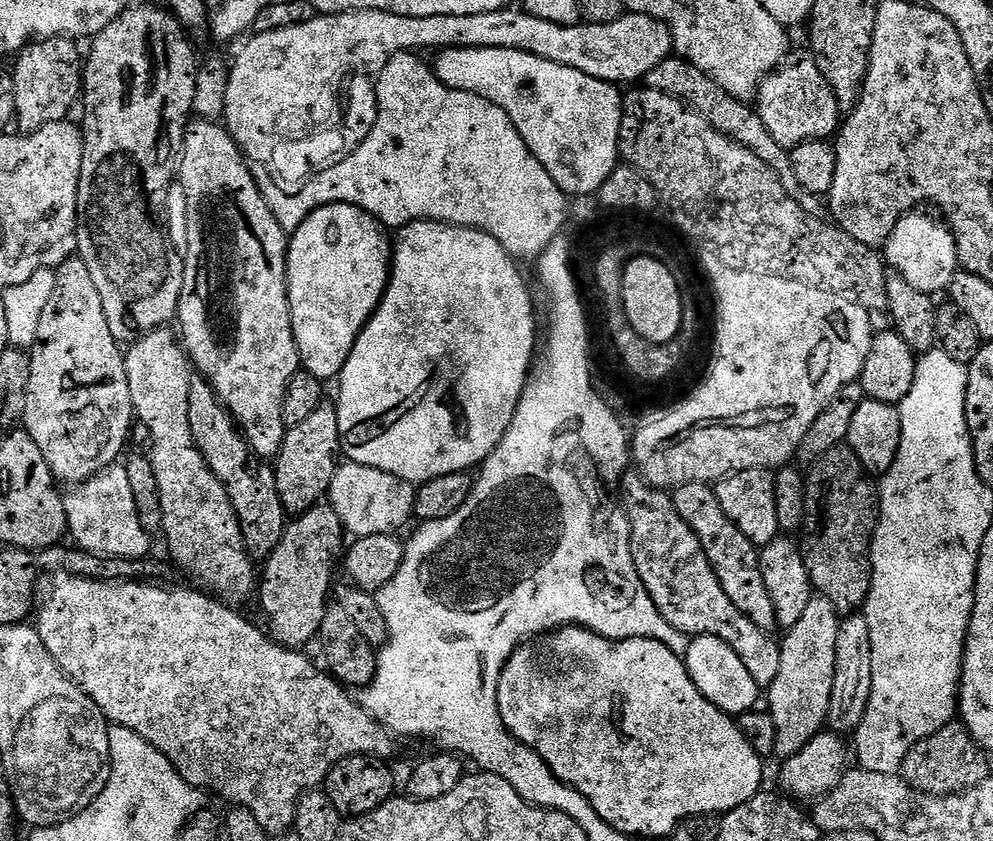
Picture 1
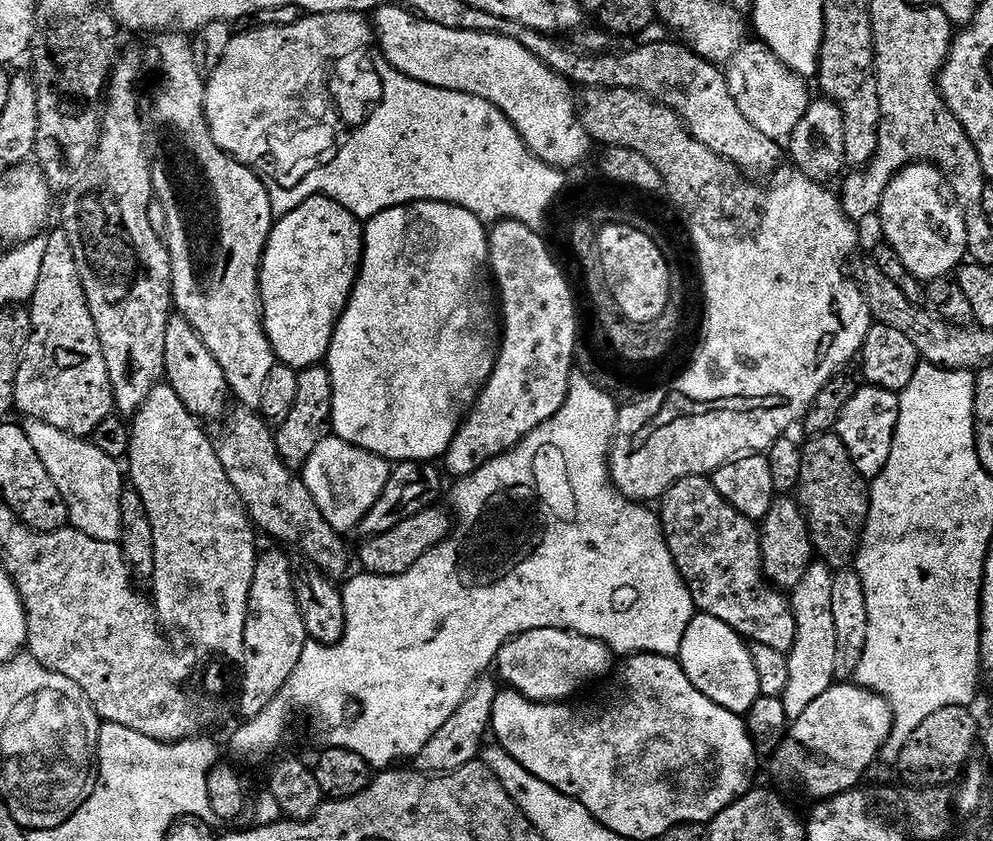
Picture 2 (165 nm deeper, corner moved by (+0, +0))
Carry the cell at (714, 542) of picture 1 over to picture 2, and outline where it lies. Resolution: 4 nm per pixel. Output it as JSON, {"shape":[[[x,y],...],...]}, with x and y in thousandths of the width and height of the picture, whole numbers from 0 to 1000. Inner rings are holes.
{"shape":[[[692,566],[684,571],[675,584],[669,586],[669,600],[663,604],[669,644],[689,688],[689,696],[695,702],[697,713],[708,731],[731,740],[731,744],[749,757],[750,762],[775,768],[775,773],[793,778],[797,775],[802,757],[798,715],[787,700],[771,692],[765,637],[759,637],[765,635],[764,627],[755,628],[755,622],[749,621],[749,614],[741,618],[739,606],[725,597],[727,587],[723,587],[713,566]]]}

